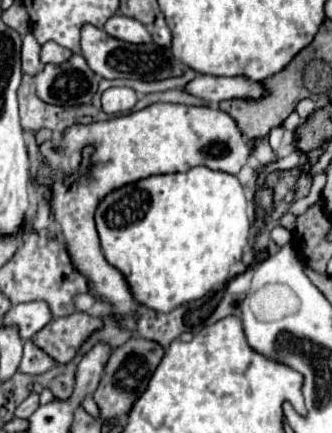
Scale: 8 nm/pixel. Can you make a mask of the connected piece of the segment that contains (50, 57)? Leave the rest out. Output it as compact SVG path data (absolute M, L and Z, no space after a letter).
M49 41L41 47L41 63L65 63L73 53L61 45L57 45L55 41Z

